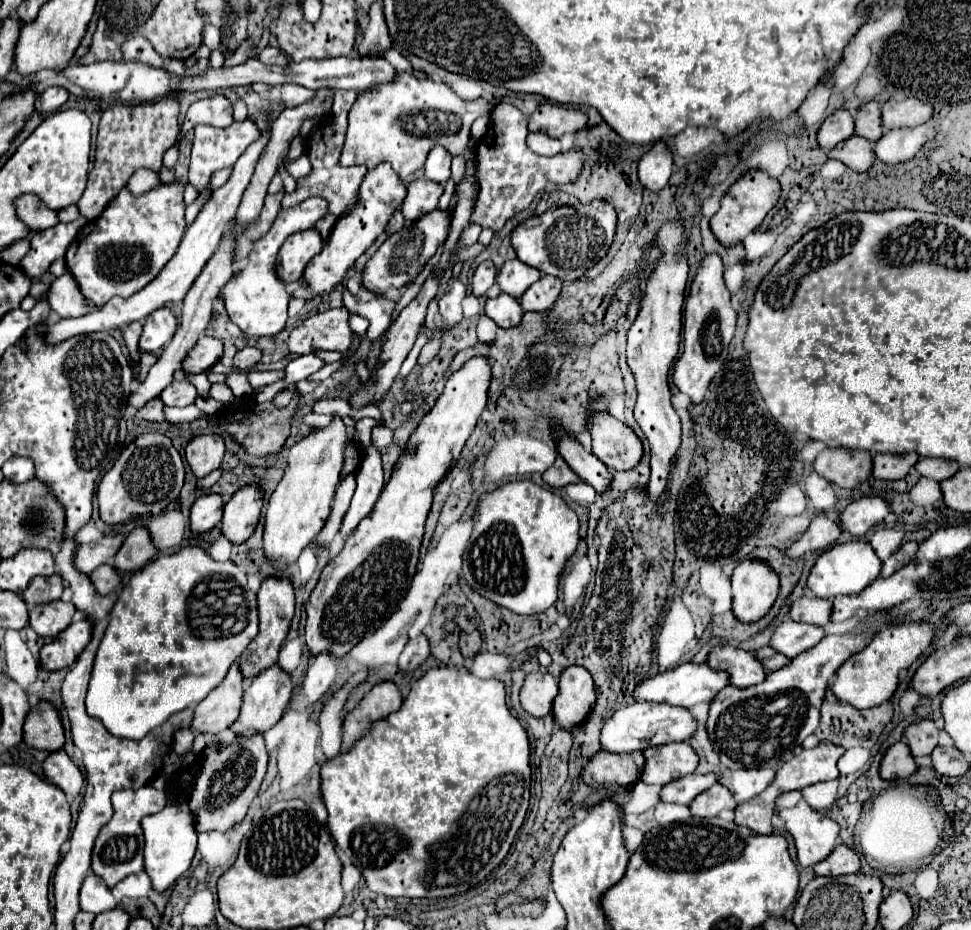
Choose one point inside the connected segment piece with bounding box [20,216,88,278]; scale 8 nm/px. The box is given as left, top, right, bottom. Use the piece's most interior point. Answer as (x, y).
(46, 246)

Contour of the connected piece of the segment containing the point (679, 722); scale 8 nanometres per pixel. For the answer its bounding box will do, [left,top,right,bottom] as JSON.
[600,702,696,752]

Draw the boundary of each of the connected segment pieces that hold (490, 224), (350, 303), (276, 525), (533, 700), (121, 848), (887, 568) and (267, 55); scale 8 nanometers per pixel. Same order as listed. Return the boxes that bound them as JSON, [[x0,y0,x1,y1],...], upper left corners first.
[[470,102,584,230],[344,290,396,342],[264,414,348,570],[520,672,558,716],[92,786,168,888],[882,542,918,576],[260,46,290,66]]

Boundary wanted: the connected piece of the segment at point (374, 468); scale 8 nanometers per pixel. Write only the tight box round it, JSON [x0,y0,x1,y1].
[342,444,384,536]

